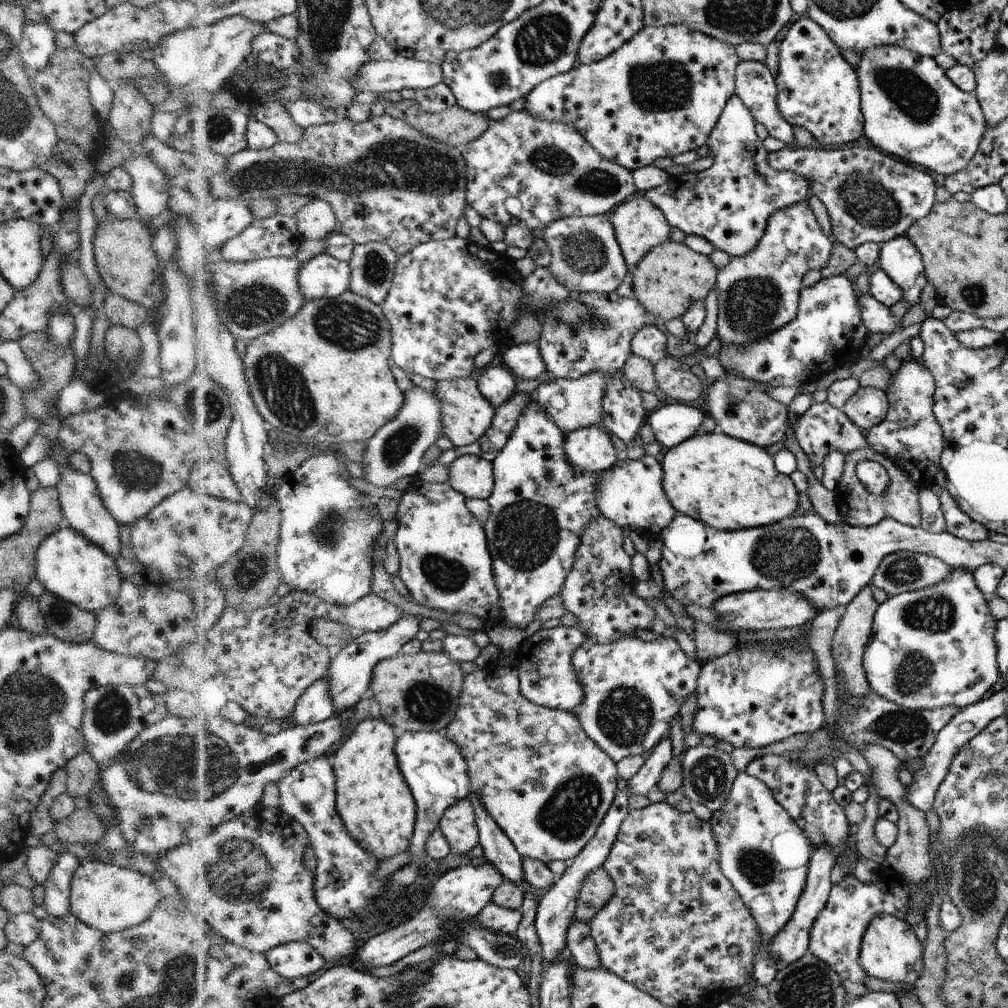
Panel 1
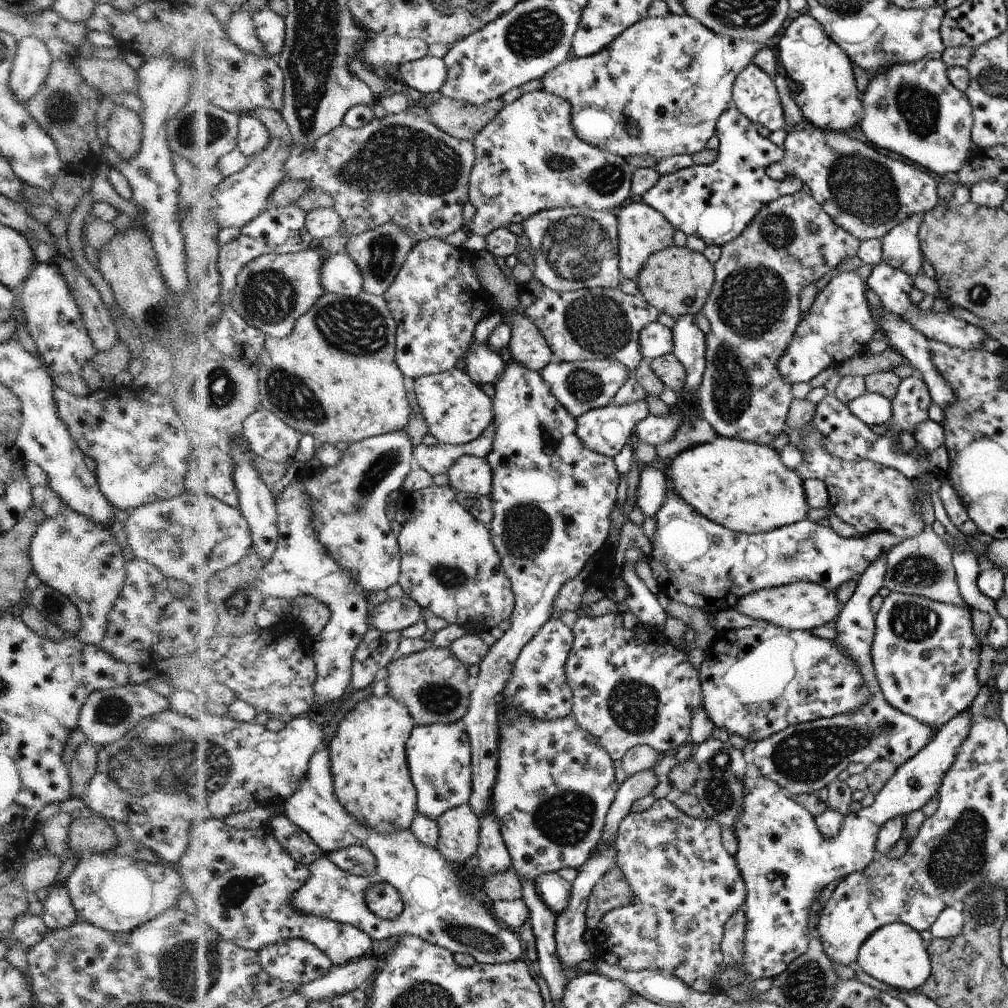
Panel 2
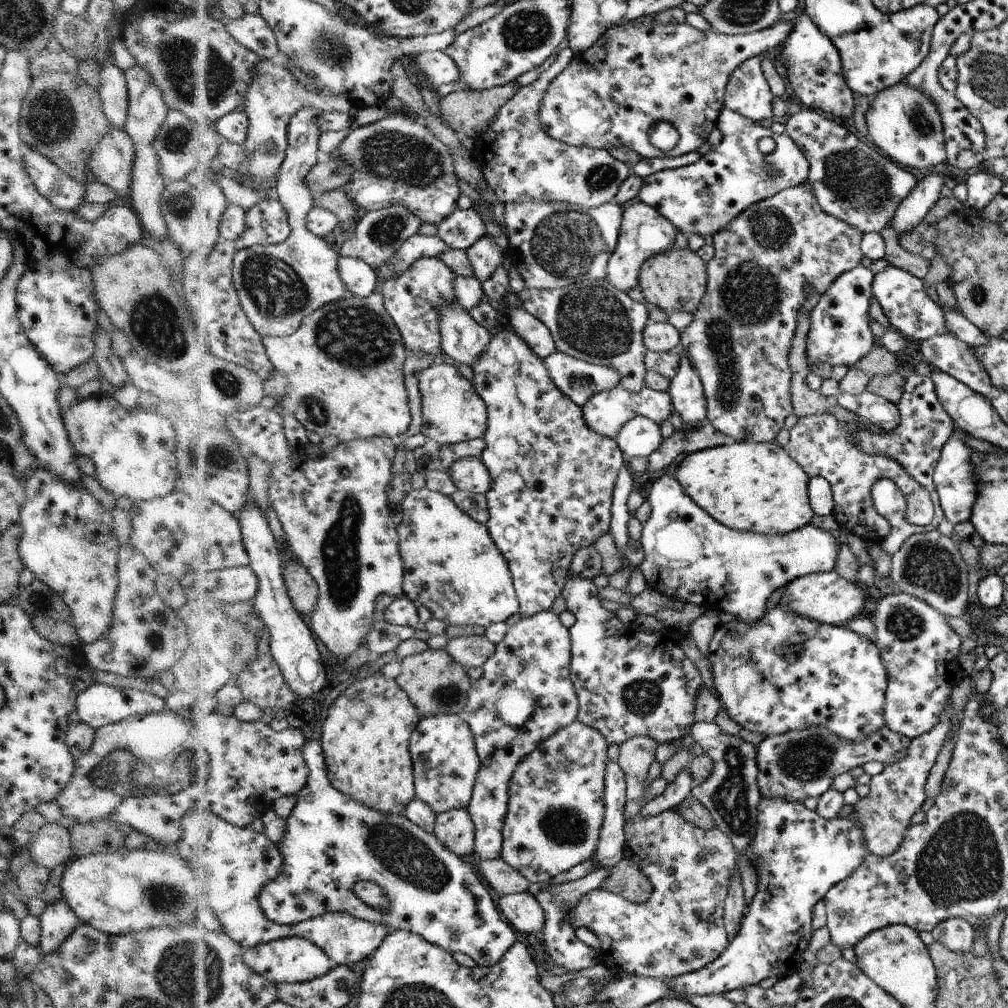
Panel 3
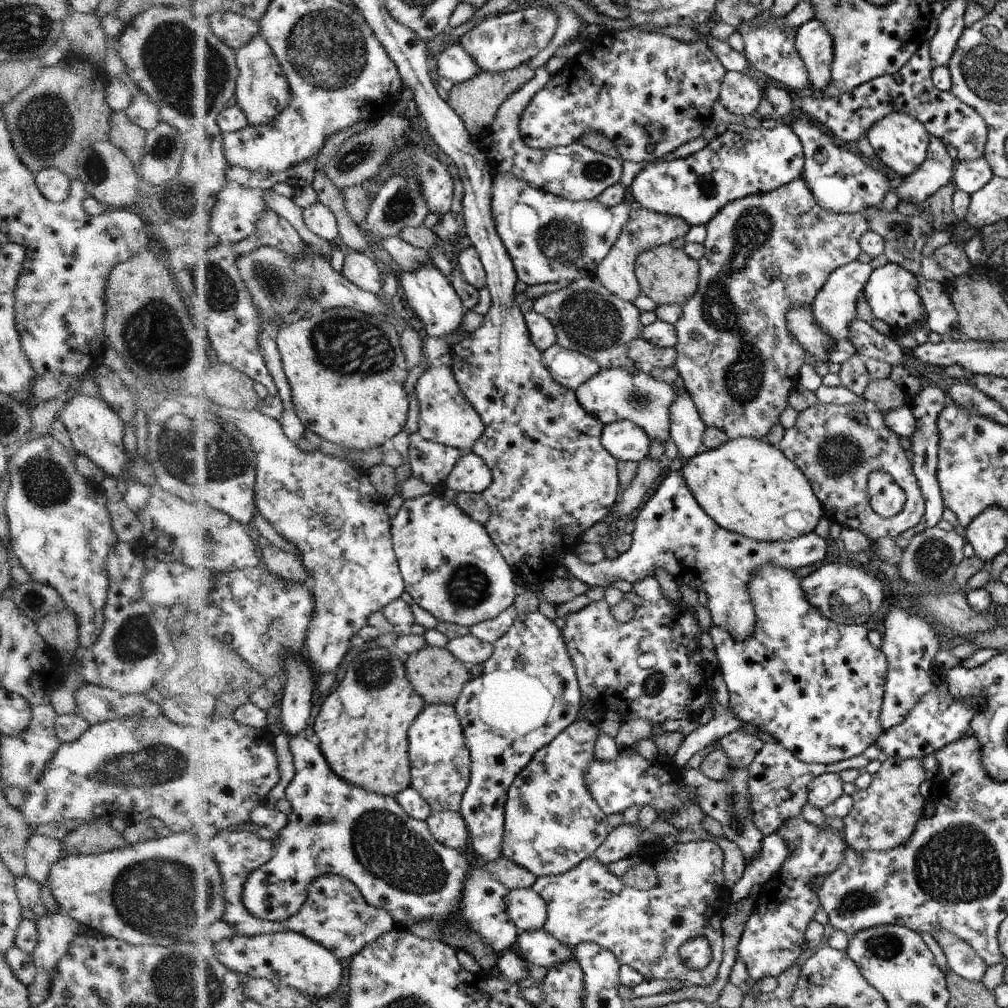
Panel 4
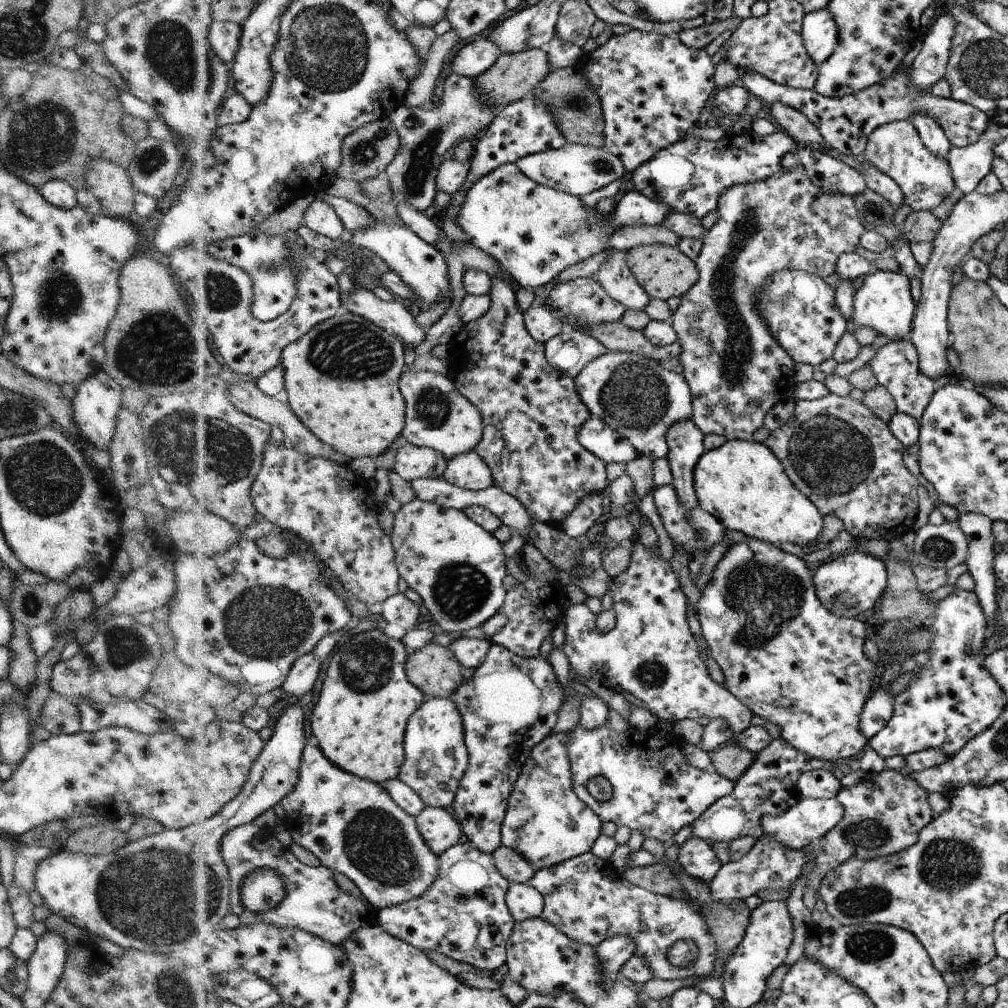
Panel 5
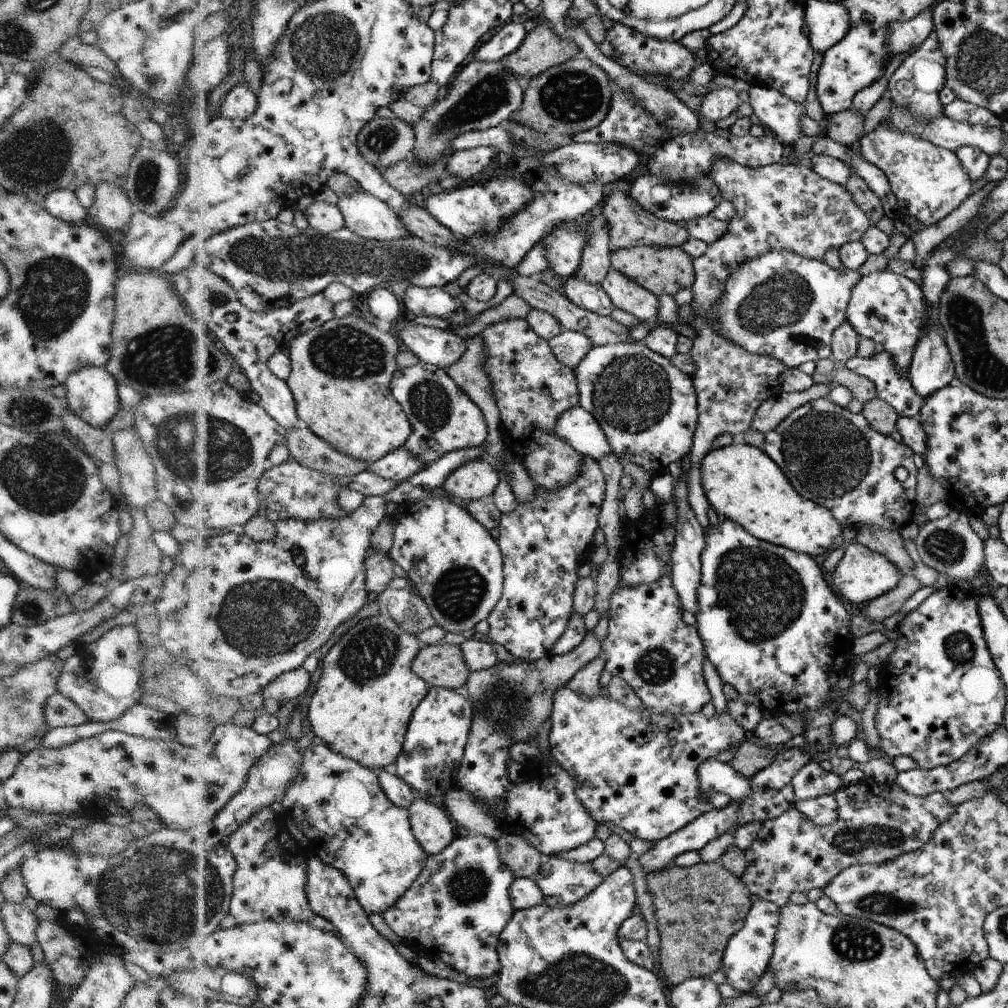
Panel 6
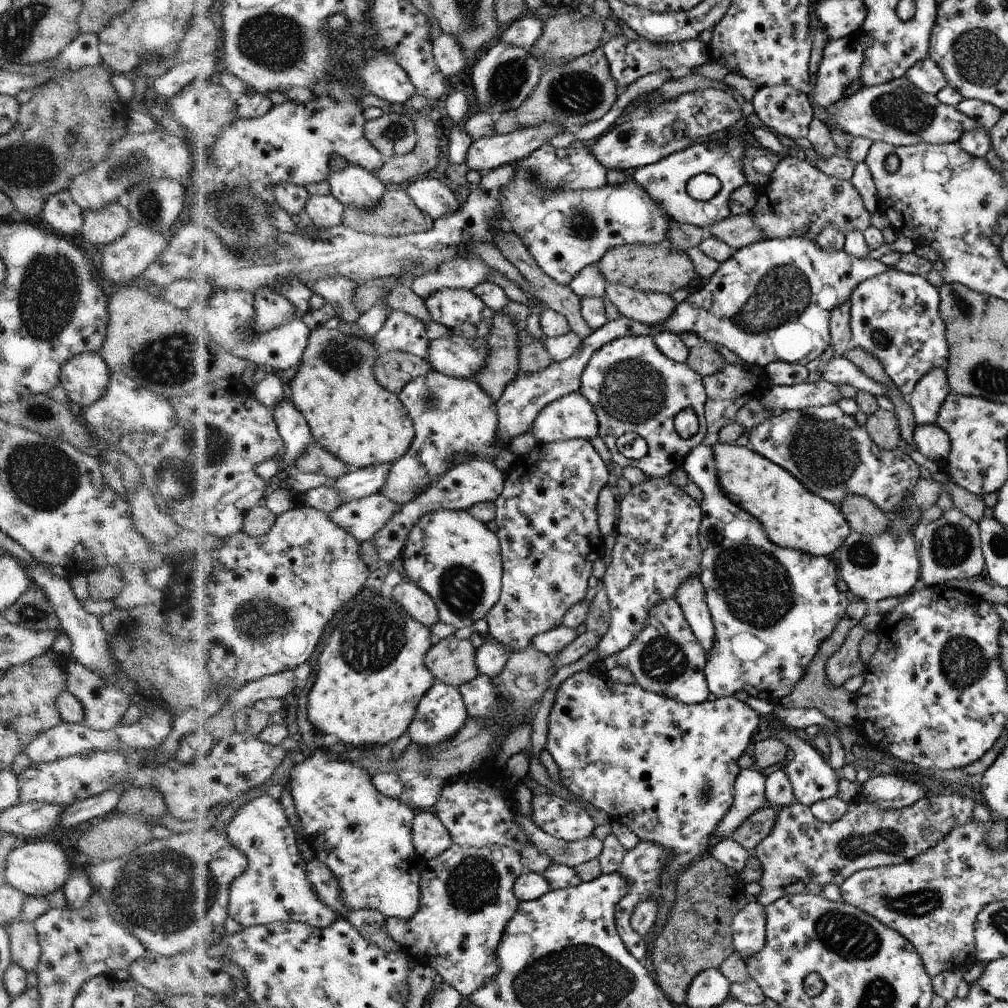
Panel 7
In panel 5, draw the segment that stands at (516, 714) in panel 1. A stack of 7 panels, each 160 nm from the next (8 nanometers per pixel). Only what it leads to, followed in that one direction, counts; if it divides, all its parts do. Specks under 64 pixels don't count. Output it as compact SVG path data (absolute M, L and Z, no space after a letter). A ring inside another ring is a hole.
M551 734L531 751L527 762L524 762L520 782L516 782L516 794L512 794L512 802L508 802L508 822L503 825L503 844L514 848L532 864L535 871L557 866L558 864L588 853L595 845L596 838L603 833L603 822L599 816L574 794L572 790L571 760L568 758L568 734Z

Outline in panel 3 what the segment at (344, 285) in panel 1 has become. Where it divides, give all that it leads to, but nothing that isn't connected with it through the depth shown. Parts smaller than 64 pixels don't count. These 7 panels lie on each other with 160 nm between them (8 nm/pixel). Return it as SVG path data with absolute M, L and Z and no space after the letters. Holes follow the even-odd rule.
M341 256L339 260L340 276L352 294L369 297L382 283L378 280L378 271L364 259Z

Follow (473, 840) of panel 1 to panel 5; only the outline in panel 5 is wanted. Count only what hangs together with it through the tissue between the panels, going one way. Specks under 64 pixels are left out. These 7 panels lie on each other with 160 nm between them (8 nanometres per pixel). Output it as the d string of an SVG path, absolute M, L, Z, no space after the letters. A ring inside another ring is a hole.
M427 807L416 822L432 850L438 855L445 854L452 846L463 840L462 824L450 809Z

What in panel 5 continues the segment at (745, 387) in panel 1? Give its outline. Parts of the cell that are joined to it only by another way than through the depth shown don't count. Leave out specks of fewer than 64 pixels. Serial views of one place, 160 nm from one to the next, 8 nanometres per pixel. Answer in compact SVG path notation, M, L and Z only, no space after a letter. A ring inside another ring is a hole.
M801 166L789 171L780 170L780 172L776 172L774 176L766 178L766 180L756 180L756 182L746 182L746 184L730 186L730 188L724 190L723 194L720 194L717 212L718 220L716 220L716 224L701 239L701 252L698 259L696 259L696 263L699 266L699 282L696 282L696 285L692 286L692 289L688 290L688 293L681 297L680 306L674 312L670 324L675 328L675 334L678 336L677 341L682 346L682 352L677 357L680 360L680 364L682 364L682 375L690 384L691 392L694 396L692 422L704 435L717 434L724 435L727 440L738 439L748 441L752 440L754 432L762 426L762 422L764 422L764 418L767 417L768 410L771 410L772 406L794 398L792 391L794 384L788 382L790 368L794 366L794 360L784 350L783 346L780 346L778 340L770 334L766 320L758 314L758 308L756 308L758 294L764 290L768 278L771 278L774 272L782 272L782 270L804 270L804 272L810 272L810 274L816 274L820 278L828 279L828 276L835 273L835 270L838 268L839 259L845 253L856 250L858 244L862 244L862 237L867 230L859 220L852 196L836 194L836 192L834 194L832 192L824 192L820 186L817 186L808 178L807 172Z

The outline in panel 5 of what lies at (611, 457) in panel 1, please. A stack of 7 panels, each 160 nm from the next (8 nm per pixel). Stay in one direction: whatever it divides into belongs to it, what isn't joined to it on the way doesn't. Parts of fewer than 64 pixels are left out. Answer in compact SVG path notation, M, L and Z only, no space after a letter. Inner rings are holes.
M606 352L582 368L575 377L579 398L591 415L603 420L622 438L650 460L667 459L668 431L682 420L691 418L694 396L682 374L666 370L660 361L634 352Z

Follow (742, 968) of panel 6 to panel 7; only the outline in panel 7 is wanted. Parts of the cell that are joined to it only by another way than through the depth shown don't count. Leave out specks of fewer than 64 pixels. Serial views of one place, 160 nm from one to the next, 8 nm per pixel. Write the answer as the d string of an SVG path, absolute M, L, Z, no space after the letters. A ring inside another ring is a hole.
M758 901L748 902L746 906L736 913L731 929L733 950L740 954L746 964L757 952L761 951L766 940L766 911L765 906Z

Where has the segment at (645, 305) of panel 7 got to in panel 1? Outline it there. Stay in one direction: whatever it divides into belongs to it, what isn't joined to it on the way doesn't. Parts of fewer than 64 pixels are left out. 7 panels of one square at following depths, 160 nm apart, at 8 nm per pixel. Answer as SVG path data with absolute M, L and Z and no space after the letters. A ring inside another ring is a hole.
M646 197L632 198L615 206L611 213L611 223L615 230L616 240L623 251L627 266L636 266L655 246L670 240L670 223L666 215Z

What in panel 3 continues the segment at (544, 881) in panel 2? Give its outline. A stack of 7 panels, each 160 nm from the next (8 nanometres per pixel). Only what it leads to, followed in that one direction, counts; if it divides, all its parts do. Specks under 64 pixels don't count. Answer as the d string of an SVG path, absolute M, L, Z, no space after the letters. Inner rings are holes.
M596 869L575 881L564 879L552 880L552 883L544 883L545 885L535 894L535 899L540 903L545 914L545 925L541 931L543 936L542 944L545 957L551 964L564 966L569 972L574 972L593 967L601 962L598 950L593 949L579 939L578 933L569 919L573 911L575 914L576 905L583 896L590 891L596 890L599 884L605 881L605 878L609 875L609 870Z

